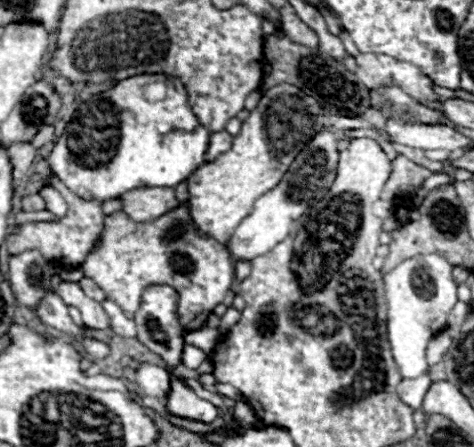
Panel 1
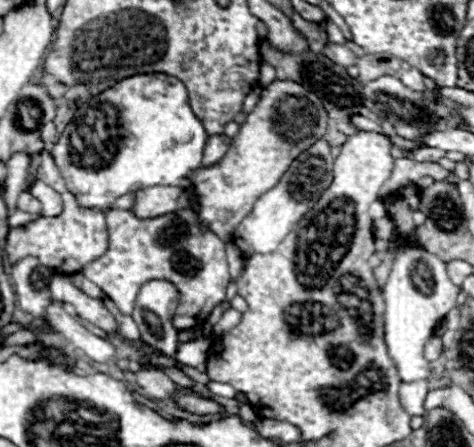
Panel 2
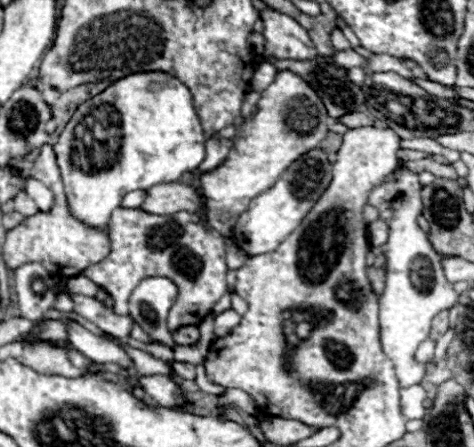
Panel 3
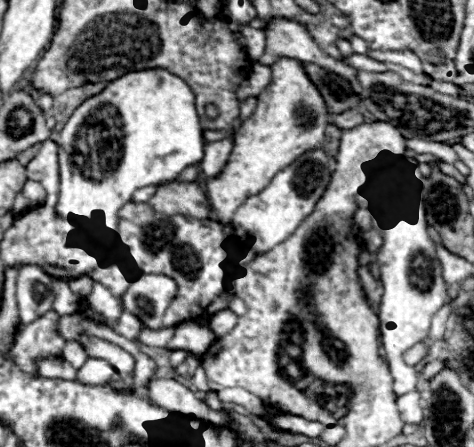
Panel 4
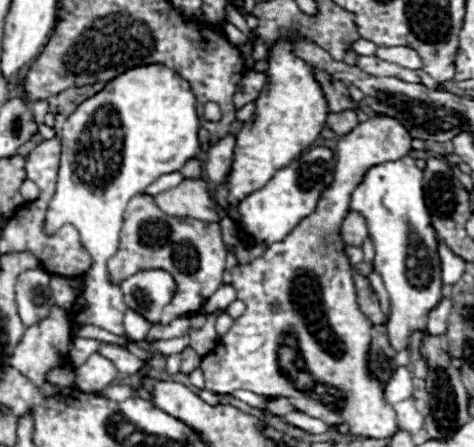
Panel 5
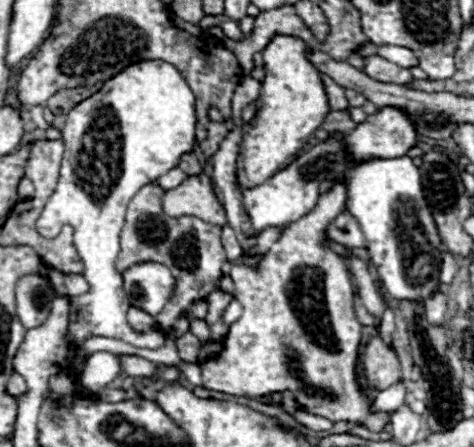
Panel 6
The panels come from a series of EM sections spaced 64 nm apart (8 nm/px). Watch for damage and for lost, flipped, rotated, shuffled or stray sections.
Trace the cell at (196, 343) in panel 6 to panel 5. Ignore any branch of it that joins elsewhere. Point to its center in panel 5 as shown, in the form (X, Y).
(194, 361)

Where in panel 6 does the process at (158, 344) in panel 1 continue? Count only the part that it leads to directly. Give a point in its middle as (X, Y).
(148, 287)

